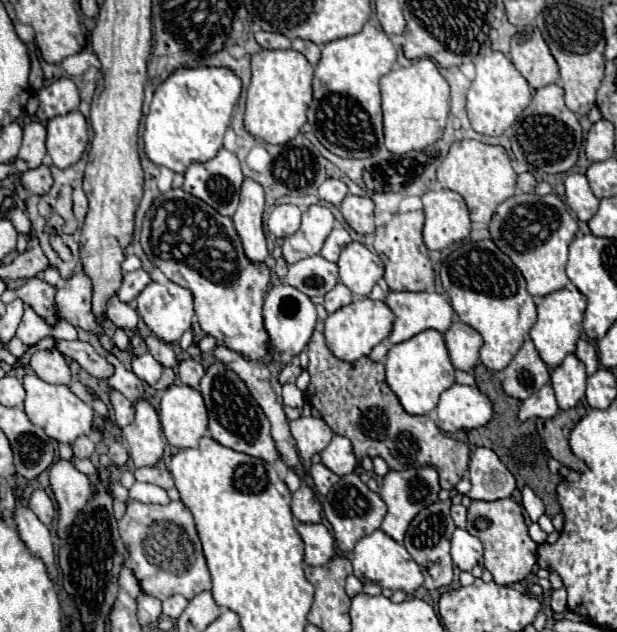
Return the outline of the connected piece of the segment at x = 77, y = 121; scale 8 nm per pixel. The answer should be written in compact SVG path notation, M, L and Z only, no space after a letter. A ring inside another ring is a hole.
M81 113L59 115L47 123L47 153L59 169L75 165L85 153L87 143L87 121Z

